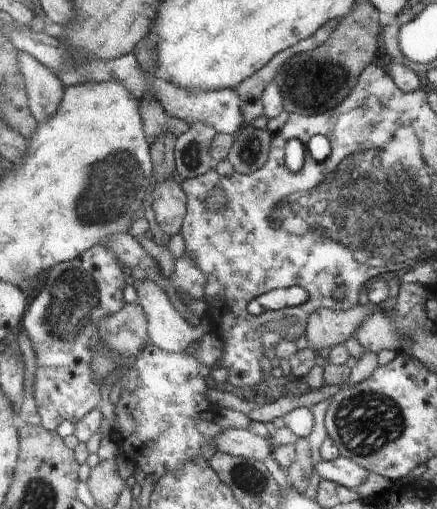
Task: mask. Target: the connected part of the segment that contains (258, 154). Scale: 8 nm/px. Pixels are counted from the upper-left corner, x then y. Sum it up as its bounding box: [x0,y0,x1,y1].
[227,124,272,174]

